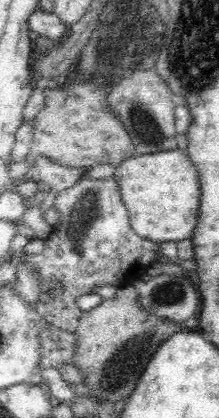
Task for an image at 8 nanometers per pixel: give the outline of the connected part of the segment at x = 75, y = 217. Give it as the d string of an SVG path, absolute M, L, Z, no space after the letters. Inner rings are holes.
M83 174L80 180L73 186L66 188L55 196L54 204L61 212L61 224L52 232L45 242L45 248L36 254L27 253L18 259L29 267L29 271L39 275L39 292L35 307L38 313L53 326L75 332L78 328L79 318L82 311L77 307L75 298L93 290L99 284L111 284L111 286L123 287L133 284L140 276L146 274L149 265L159 261L163 255L159 244L144 237L139 237L130 225L130 218L127 207L122 201L120 188L118 188L115 176L105 179L95 179L89 174ZM55 284L62 284L62 295L55 299L49 297L49 288Z

